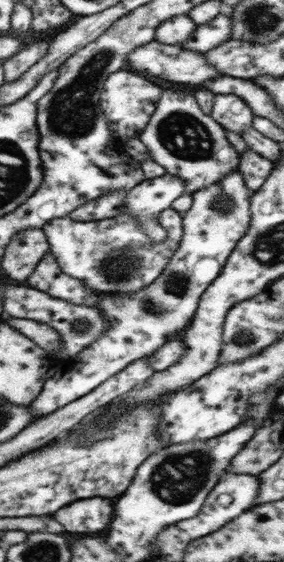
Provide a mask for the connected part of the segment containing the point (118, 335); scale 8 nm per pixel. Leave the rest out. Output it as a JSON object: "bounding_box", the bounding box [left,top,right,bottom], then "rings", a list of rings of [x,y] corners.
{"bounding_box":[31,170,253,420],"rings":[[[239,170],[232,172],[223,180],[191,194],[191,208],[182,214],[183,238],[167,266],[151,284],[144,286],[138,290],[139,292],[129,293],[129,297],[127,294],[117,296],[113,300],[109,296],[98,303],[100,314],[108,320],[108,329],[90,345],[85,346],[73,360],[67,360],[68,367],[65,371],[57,376],[49,377],[45,381],[39,396],[31,404],[34,420],[50,415],[58,408],[89,394],[91,390],[102,385],[108,378],[115,376],[132,362],[150,356],[167,341],[173,340],[183,332],[198,309],[198,302],[201,300],[203,292],[219,276],[228,256],[239,244],[240,238],[247,232],[251,220],[250,197],[252,194],[253,192],[245,184]]]}

